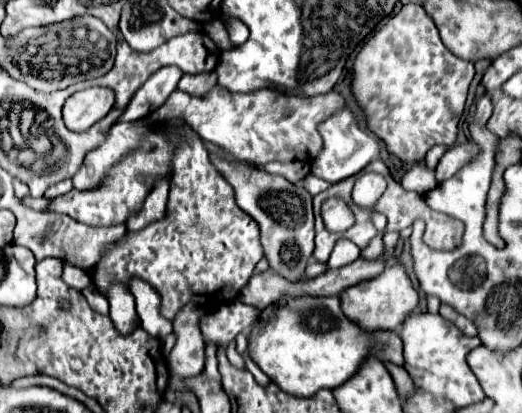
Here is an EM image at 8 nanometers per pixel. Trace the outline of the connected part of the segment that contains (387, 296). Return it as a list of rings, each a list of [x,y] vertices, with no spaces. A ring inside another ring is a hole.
[[[385,233],[383,235],[384,251],[383,260],[387,269],[369,281],[361,281],[355,287],[347,287],[339,299],[341,299],[341,311],[351,323],[357,323],[365,331],[395,331],[401,327],[403,319],[417,307],[417,291],[411,285],[411,279],[407,277],[403,265],[397,261],[391,261],[391,253],[399,241],[399,233]]]

